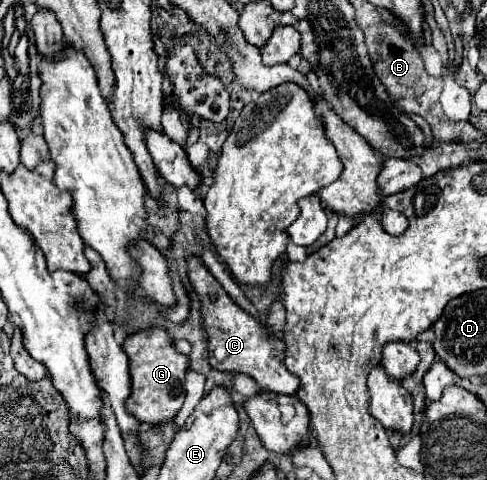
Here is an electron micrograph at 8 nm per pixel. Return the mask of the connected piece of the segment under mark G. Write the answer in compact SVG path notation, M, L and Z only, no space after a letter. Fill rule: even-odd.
M149 327L143 331L131 333L123 341L123 351L129 357L129 375L133 383L133 391L129 395L127 411L135 415L141 423L161 425L171 421L183 405L185 399L185 373L187 373L187 357L173 349L171 339L161 327Z

